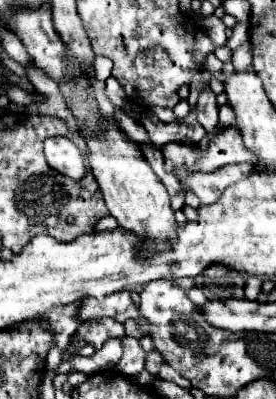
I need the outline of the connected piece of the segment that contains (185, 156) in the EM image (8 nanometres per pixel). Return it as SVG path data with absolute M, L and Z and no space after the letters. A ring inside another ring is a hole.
M235 126L224 127L208 141L208 147L166 143L162 149L166 171L174 171L176 167L188 167L190 171L216 171L218 167L230 163L252 163L252 153L244 149L242 137Z

